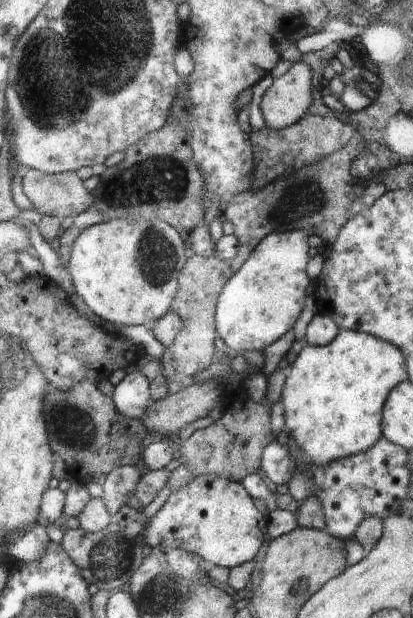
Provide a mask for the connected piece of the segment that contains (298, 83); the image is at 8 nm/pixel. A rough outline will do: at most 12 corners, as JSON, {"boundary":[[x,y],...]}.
{"boundary":[[292,63],[261,100],[265,126],[292,126],[311,108],[310,68]]}

